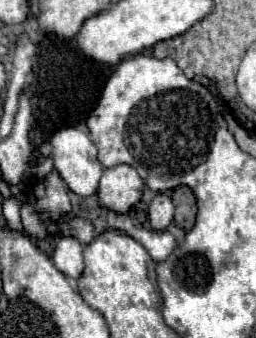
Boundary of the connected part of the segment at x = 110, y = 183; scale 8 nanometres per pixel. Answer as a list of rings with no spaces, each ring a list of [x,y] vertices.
[[[118,165],[104,169],[98,187],[98,203],[104,211],[128,213],[140,201],[142,189],[144,183],[134,167]]]

